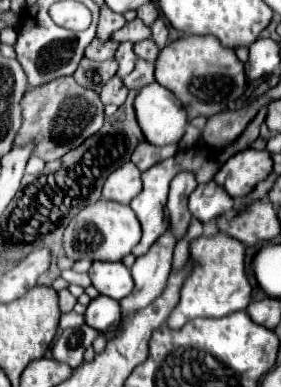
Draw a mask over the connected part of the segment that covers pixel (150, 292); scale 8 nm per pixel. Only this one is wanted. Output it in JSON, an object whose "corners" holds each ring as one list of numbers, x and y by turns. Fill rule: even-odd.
{"corners":[[170,225,166,233,160,235,158,241,150,247,150,251,136,259,136,263,130,269,134,277,134,291,120,301,124,313,146,307,162,293,166,279,172,271,170,267,172,267,172,253,176,243,178,239,172,233,172,225]]}

